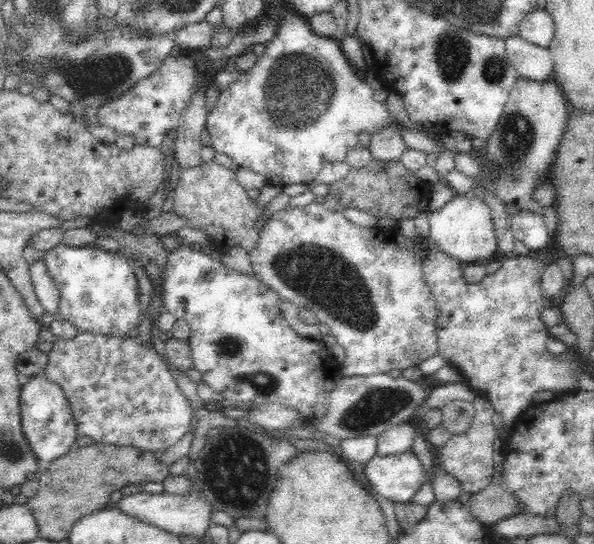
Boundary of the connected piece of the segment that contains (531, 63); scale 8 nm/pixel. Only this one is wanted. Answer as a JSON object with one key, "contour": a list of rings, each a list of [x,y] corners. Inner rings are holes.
{"contour":[[[517,34],[504,38],[508,58],[519,77],[544,83],[552,79],[553,58],[547,48],[536,46]]]}

